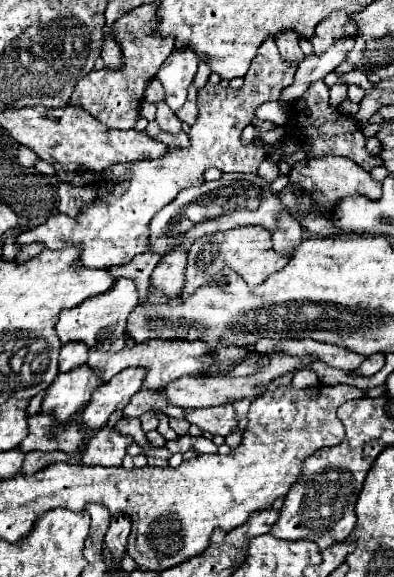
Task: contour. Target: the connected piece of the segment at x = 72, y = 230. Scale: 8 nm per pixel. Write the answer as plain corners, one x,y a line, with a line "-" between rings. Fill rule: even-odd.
269,36
258,48
250,64
250,72
242,88
226,88
216,92
216,86
206,84
198,92
198,120
190,128
190,146
172,148
166,158
142,160
136,164
116,164
110,168
108,176
116,180
116,188
108,198
92,202
80,214
80,218
68,218
56,214
48,218
42,226
22,232
16,238
16,246
26,246
32,242
42,242
44,248
60,250
66,246
82,248
78,262
86,268
110,268
128,264
136,254
146,252
148,224
152,216
170,204
180,190
204,184
204,172
208,168
218,168
222,172
256,172
264,160
264,152
254,144
242,144
240,132
246,124
254,120
254,110
268,100
278,100
282,88
294,82
296,66
286,64
280,54
273,36

